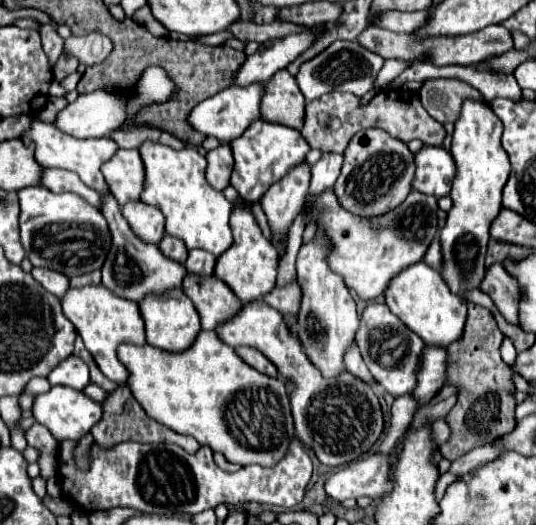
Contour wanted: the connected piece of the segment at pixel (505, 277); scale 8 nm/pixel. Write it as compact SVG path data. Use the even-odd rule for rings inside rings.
M500 263L492 265L492 269L488 269L482 291L488 293L496 301L500 313L508 319L508 323L520 325L518 323L520 287L516 283L516 277L512 277Z

